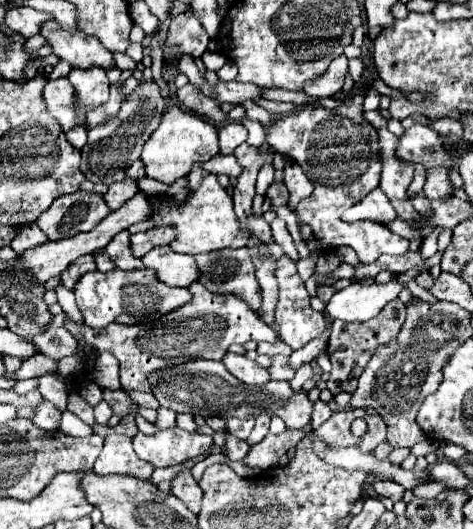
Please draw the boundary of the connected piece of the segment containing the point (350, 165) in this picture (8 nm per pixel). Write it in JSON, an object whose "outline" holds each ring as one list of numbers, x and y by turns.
{"outline":[[355,89,349,101,337,109,307,105,275,119,273,125,265,127,265,143,271,145,277,153,297,161,305,175,315,183,313,193,301,199,293,209,297,221,313,227,313,235,321,239,327,249,347,245,357,253,361,263,373,263,383,253,405,255,409,241,393,235,381,223,341,221,341,213,359,203,369,191,373,191,379,185,381,175,377,129,363,119,363,93,363,89]]}

